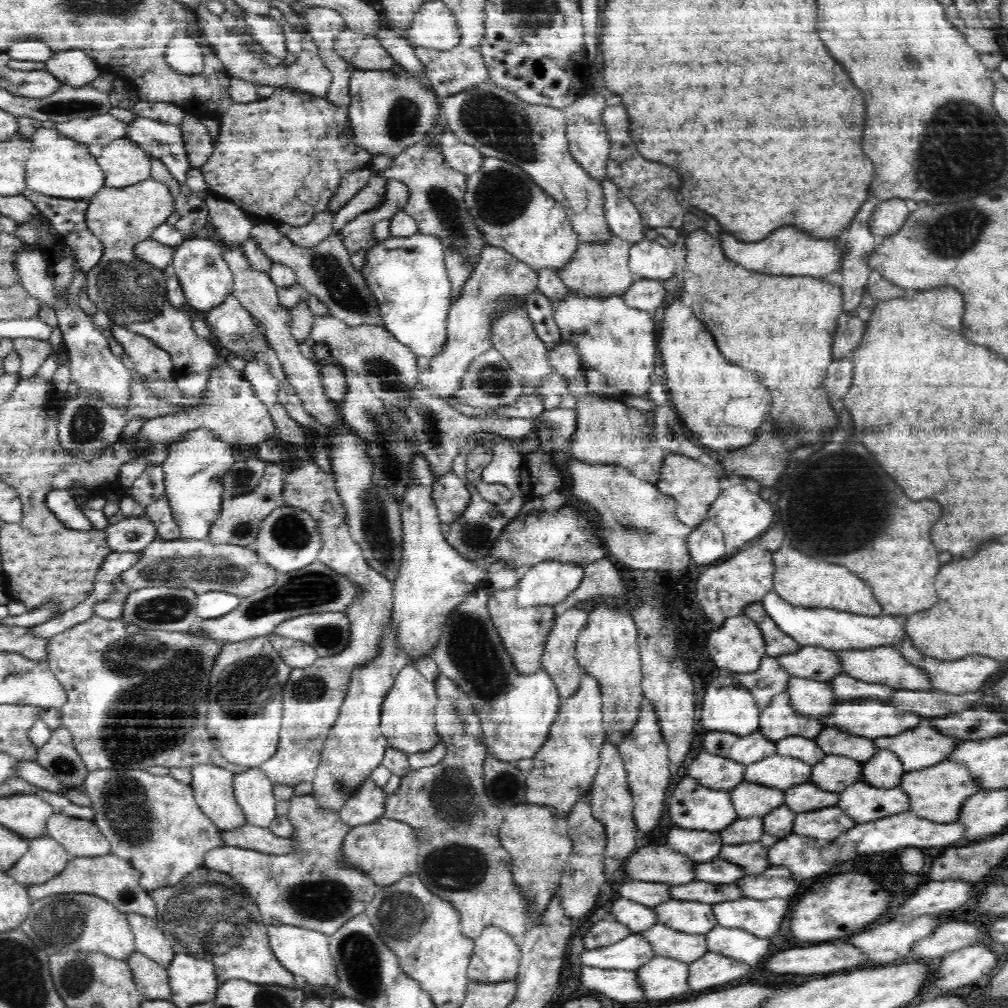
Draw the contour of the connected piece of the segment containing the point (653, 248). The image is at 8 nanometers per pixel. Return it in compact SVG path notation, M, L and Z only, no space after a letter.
M647 239L631 245L629 270L636 280L665 281L672 278L676 264L670 258L668 249L657 241Z

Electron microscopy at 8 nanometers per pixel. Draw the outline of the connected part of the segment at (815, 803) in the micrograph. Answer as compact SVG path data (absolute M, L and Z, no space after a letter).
M812 782L802 783L784 791L784 805L795 813L813 811L838 804L840 792L820 789Z

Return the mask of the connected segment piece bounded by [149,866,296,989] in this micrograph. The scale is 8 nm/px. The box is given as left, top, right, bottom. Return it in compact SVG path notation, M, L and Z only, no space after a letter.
M202 866L182 881L149 891L156 902L159 929L177 953L212 962L223 983L244 979L261 985L282 985L294 989L295 974L286 969L272 952L267 925L248 889L226 873Z

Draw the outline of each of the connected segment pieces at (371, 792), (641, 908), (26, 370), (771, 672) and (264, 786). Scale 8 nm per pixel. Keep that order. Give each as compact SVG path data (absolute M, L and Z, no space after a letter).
M370 777L352 794L348 803L339 811L339 817L348 826L368 824L384 817L387 794Z
M619 897L611 906L611 912L618 922L628 926L633 933L648 930L658 923L658 913L654 907L640 904L629 898Z
M13 338L14 351L20 355L19 377L32 377L37 374L41 364L52 354L52 345L37 338Z
M770 656L762 659L756 672L736 673L736 678L740 686L749 688L760 710L766 708L772 698L786 693L790 682L792 682L792 674L780 665L776 657Z
M258 767L234 774L234 794L247 824L268 827L276 818L277 800L274 785L268 775Z

